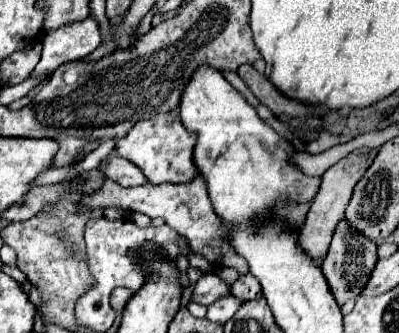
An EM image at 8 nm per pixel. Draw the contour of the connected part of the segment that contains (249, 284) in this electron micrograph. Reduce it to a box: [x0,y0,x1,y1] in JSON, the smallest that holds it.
[231,273,261,301]

